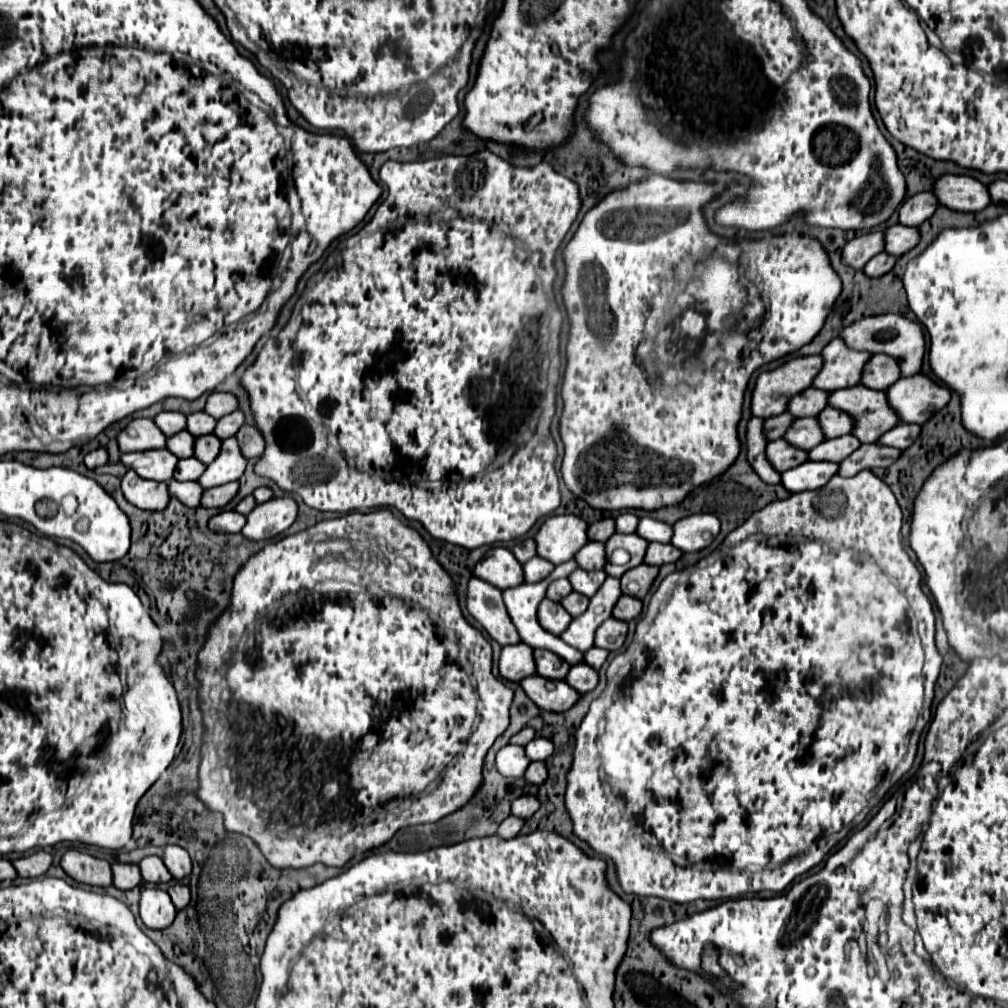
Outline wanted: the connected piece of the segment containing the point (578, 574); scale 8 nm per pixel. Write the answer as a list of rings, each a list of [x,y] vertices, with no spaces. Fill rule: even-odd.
[[[578,568],[578,570],[574,570],[574,574],[570,574],[568,580],[576,592],[582,592],[584,596],[592,598],[598,592],[598,588],[604,584],[606,574],[604,572],[588,572],[588,570]]]

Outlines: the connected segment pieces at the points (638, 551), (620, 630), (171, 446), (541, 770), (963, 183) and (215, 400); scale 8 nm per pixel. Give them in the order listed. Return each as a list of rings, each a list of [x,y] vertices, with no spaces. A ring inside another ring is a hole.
[[[614,534],[606,542],[606,552],[612,554],[616,548],[624,548],[630,554],[630,562],[624,564],[622,568],[616,568],[616,570],[612,570],[612,566],[606,566],[606,574],[608,576],[614,576],[614,578],[620,578],[626,570],[642,564],[644,554],[646,554],[646,548],[648,548],[648,540],[644,540],[638,534]]]
[[[608,618],[596,632],[596,646],[608,652],[622,648],[628,634],[628,624],[616,618]]]
[[[178,432],[178,434],[174,434],[174,436],[170,436],[168,438],[168,444],[166,444],[166,448],[174,454],[174,456],[178,456],[178,458],[190,458],[190,456],[194,456],[194,436],[190,434],[190,432]]]
[[[532,762],[532,764],[528,766],[524,778],[526,778],[530,784],[542,784],[542,782],[546,780],[546,776],[548,776],[546,764],[544,764],[544,762]]]
[[[942,176],[934,186],[936,198],[956,212],[980,212],[990,204],[990,194],[984,184],[970,176]]]
[[[212,392],[208,396],[206,408],[204,408],[204,412],[212,414],[216,420],[220,420],[222,416],[232,414],[236,410],[238,410],[238,398],[234,394],[228,394],[228,392]]]

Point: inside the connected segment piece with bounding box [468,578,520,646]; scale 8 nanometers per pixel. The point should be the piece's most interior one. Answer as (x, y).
(485, 603)

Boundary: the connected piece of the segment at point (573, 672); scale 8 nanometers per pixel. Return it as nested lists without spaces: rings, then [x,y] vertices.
[[[580,662],[580,664],[574,664],[570,668],[570,674],[566,676],[566,682],[572,688],[576,688],[580,694],[586,694],[586,692],[590,692],[590,690],[596,688],[596,684],[598,684],[598,672],[594,668],[586,666],[584,662]]]

